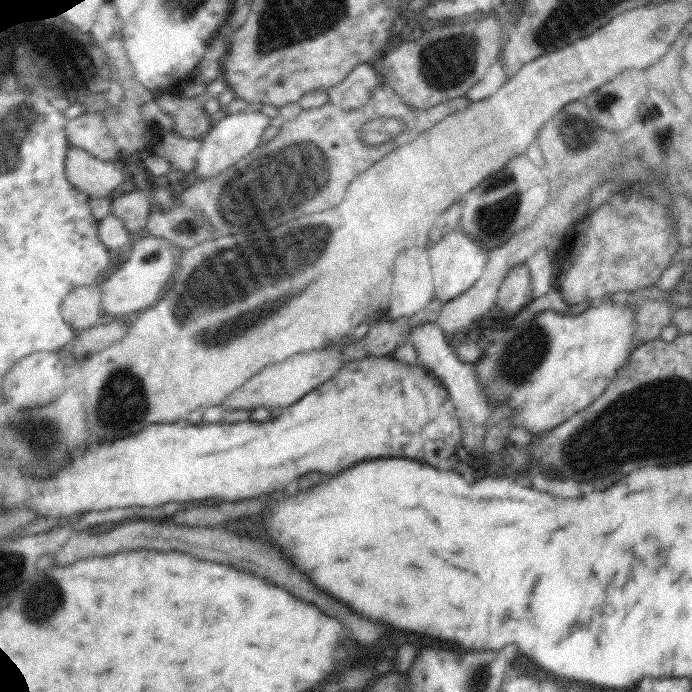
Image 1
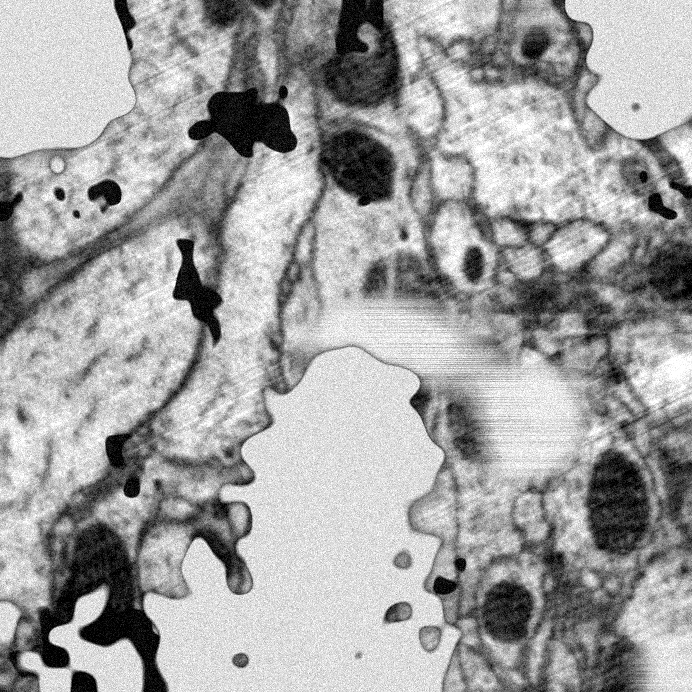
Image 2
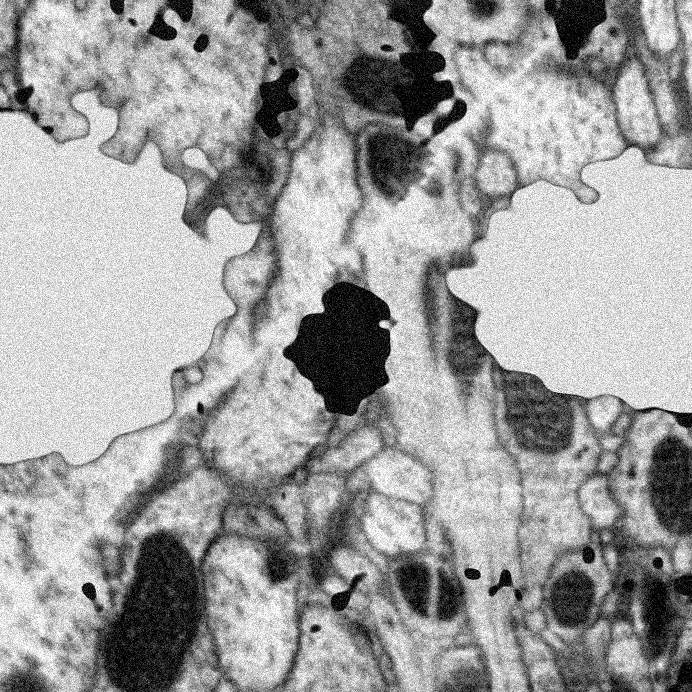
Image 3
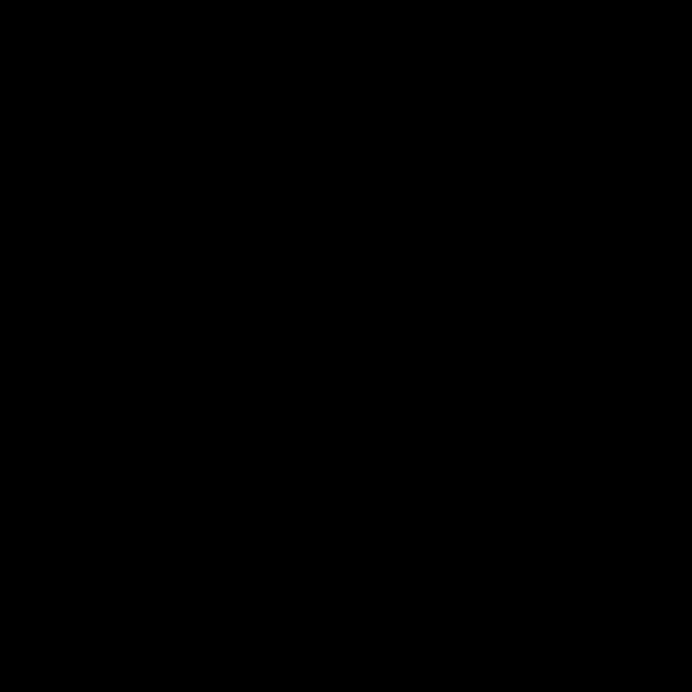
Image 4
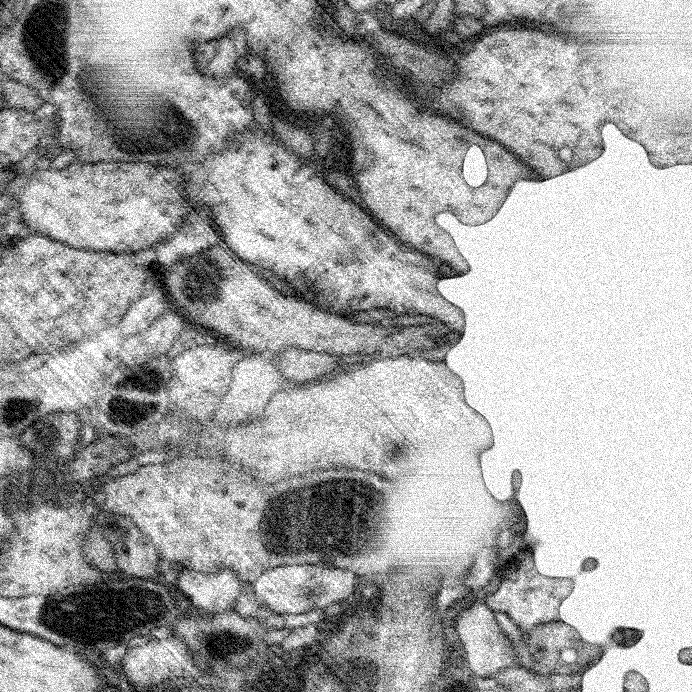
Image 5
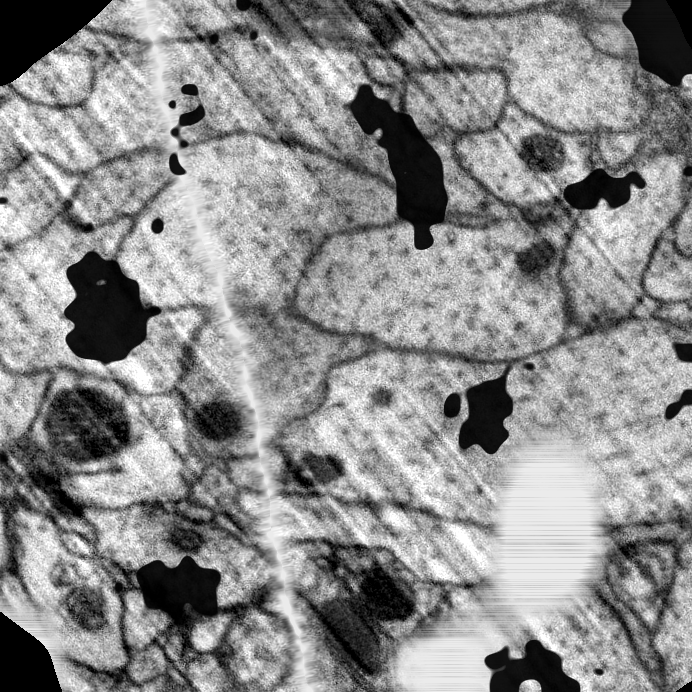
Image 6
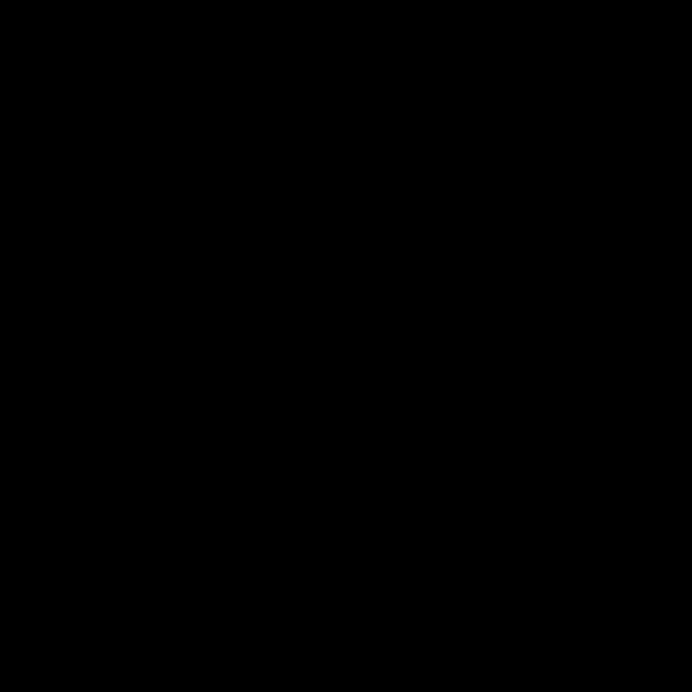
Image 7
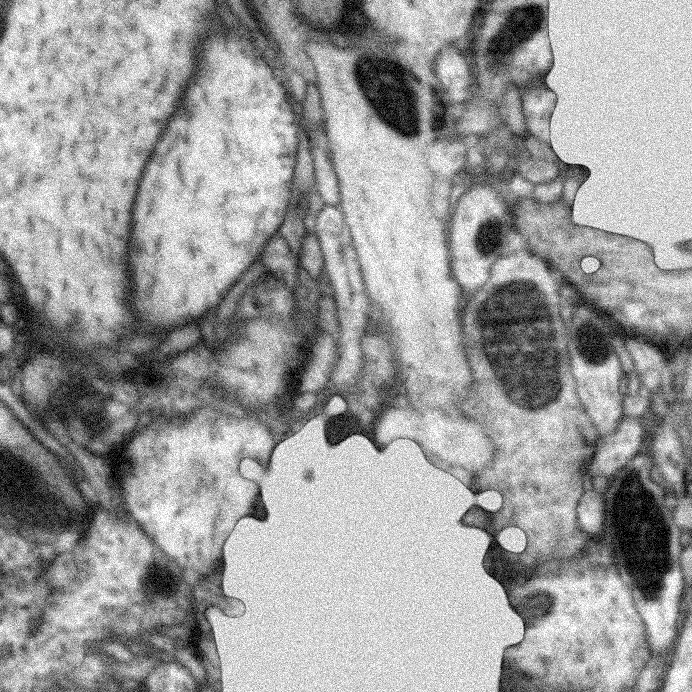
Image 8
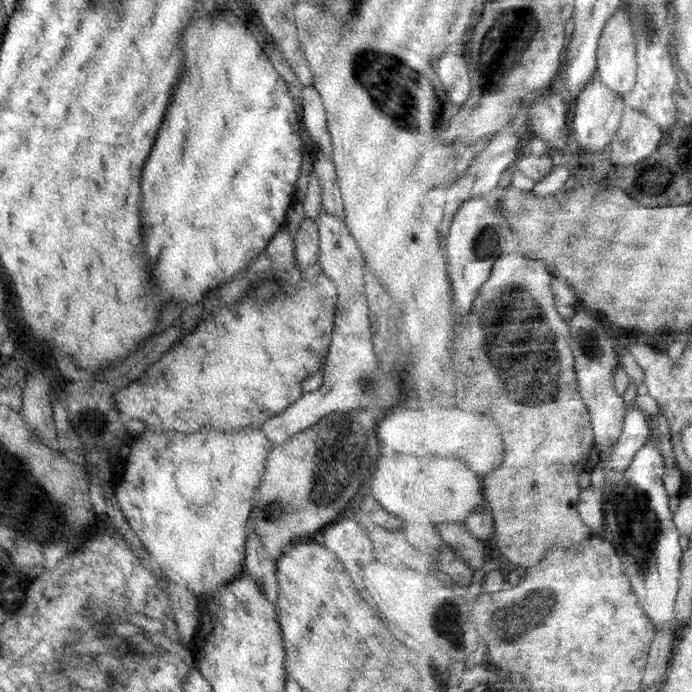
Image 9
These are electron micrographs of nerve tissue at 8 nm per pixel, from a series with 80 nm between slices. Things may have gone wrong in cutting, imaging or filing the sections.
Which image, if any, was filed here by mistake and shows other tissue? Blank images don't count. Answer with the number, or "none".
6

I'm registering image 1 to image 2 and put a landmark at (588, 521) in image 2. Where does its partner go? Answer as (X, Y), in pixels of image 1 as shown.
(329, 34)

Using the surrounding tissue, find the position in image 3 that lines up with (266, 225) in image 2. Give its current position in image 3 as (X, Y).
(306, 235)

